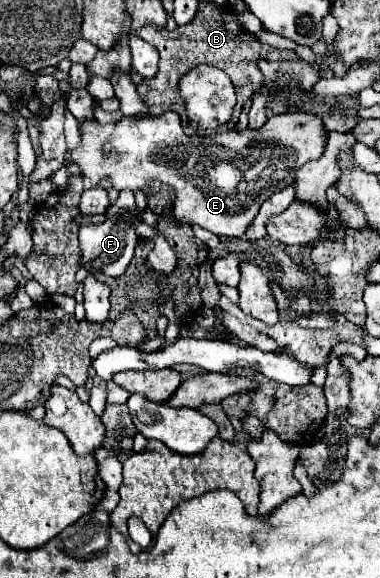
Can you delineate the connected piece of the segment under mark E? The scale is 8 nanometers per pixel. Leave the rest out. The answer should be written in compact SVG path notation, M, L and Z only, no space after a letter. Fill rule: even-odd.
M174 111L160 117L122 117L108 125L92 119L84 121L80 129L82 143L72 153L72 163L82 167L82 175L90 177L92 185L98 185L102 177L110 175L118 191L148 191L148 183L158 179L174 187L174 217L180 223L200 225L218 237L242 237L262 201L276 193L276 189L292 185L292 171L320 157L326 145L322 121L310 113L284 113L270 117L256 131L230 129L216 135L186 135ZM106 141L112 143L110 155L102 151Z

